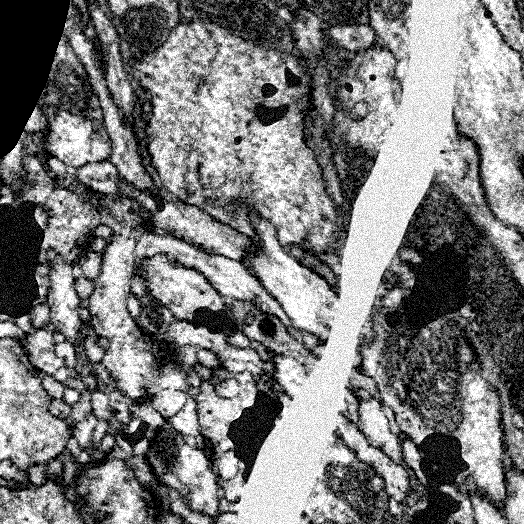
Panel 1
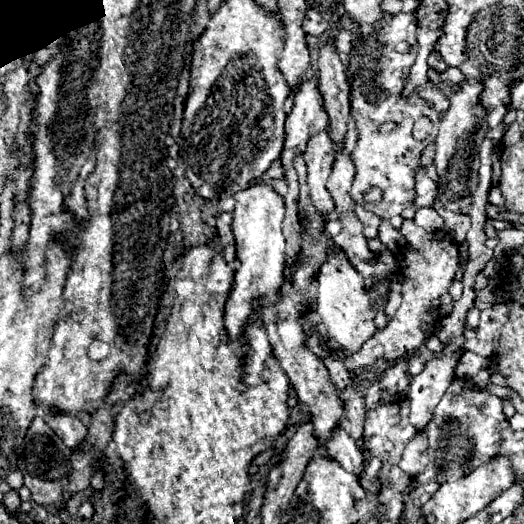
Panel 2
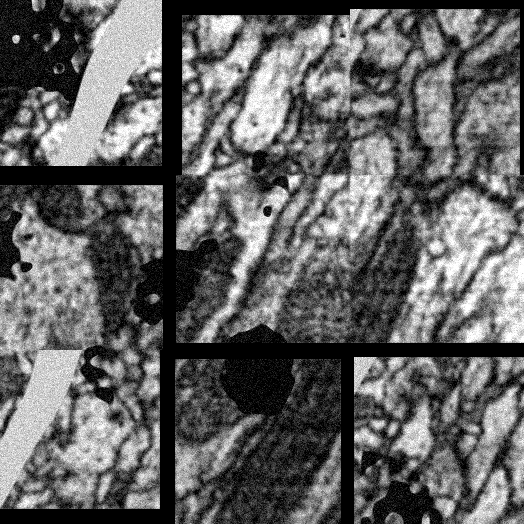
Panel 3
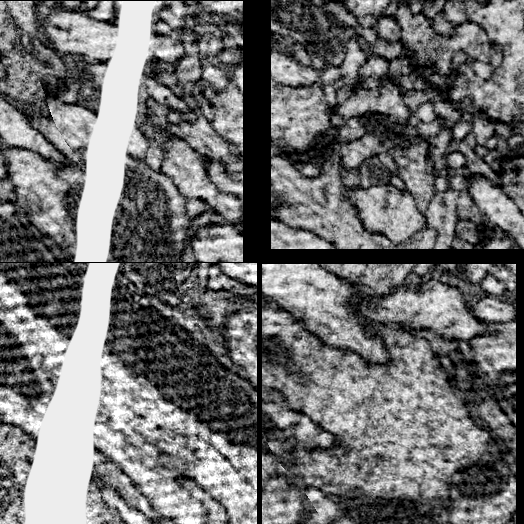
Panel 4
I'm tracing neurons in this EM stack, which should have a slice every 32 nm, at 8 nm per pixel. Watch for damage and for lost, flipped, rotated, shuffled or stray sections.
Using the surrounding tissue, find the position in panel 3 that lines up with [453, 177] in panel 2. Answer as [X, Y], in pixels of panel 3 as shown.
[1, 387]

